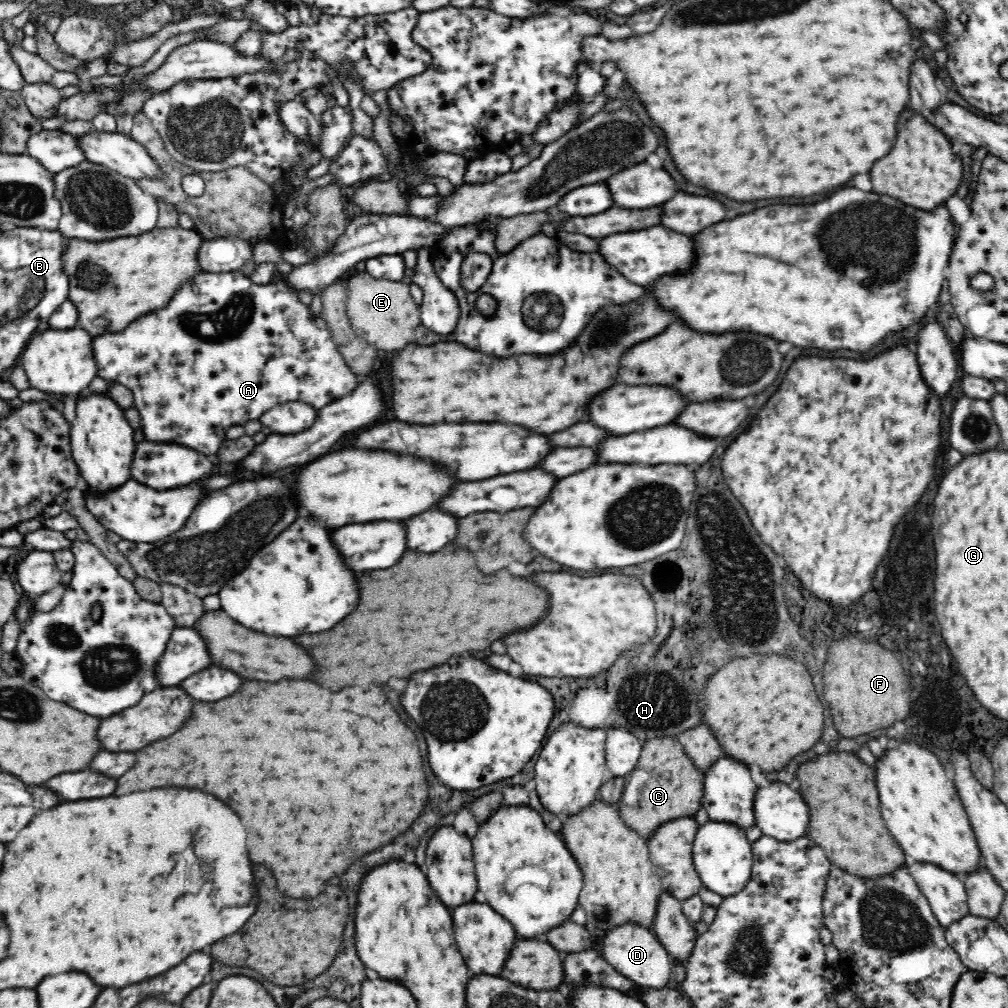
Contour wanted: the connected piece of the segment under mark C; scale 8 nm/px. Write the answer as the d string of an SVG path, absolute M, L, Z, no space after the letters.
M662 736L660 739L644 743L636 768L625 777L625 788L620 804L617 806L622 823L635 830L648 842L660 826L664 826L674 819L694 818L702 808L703 778L704 774L692 764L678 740L672 741L672 739L666 739Z

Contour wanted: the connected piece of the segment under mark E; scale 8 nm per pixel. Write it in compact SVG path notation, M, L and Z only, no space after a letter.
M368 272L354 275L348 280L347 315L356 335L379 351L402 350L418 340L414 334L421 325L420 309L406 283L377 279Z

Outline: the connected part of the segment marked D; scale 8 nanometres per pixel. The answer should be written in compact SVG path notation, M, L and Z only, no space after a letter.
M624 924L606 932L604 939L604 960L615 968L615 971L633 982L641 991L666 988L671 981L673 960L662 944L657 941L652 930L643 926Z

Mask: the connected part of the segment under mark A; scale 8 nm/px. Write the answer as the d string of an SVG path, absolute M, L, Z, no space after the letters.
M200 272L190 286L186 284L174 296L174 300L170 302L170 306L166 310L152 313L152 316L148 314L148 316L132 322L125 332L119 334L105 333L94 337L92 349L94 349L94 358L97 364L97 376L106 381L116 381L123 384L132 391L133 404L140 415L139 429L146 440L157 443L181 444L201 453L204 452L210 457L214 456L222 441L227 439L226 434L231 427L243 426L250 418L259 420L274 406L284 404L284 402L302 401L319 411L327 404L350 394L356 388L359 378L346 366L346 361L337 350L326 319L321 314L312 312L310 305L302 302L298 294L299 292L292 287L292 284L286 283L284 280L276 282L276 284L260 285L252 282L243 272L222 272L222 274Z

